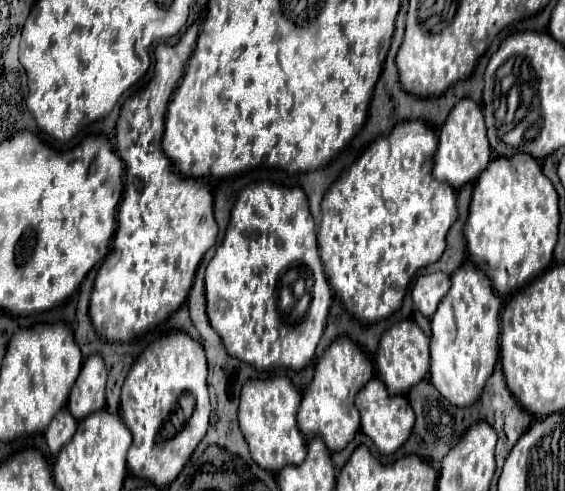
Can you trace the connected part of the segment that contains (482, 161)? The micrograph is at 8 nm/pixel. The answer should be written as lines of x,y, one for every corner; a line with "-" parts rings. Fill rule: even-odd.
462,98
452,108
444,126
440,128
440,144
438,144
438,150
436,150
434,158
436,158
434,178
438,178
440,182
450,184
456,190
462,188
468,182
474,182
478,178
478,174
488,166
488,162
492,158
492,150
490,150
488,136
486,136
484,114
474,100

